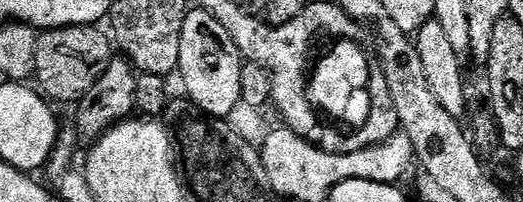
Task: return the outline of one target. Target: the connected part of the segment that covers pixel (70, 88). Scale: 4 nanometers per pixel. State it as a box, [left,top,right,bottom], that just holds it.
[34,25,114,104]

